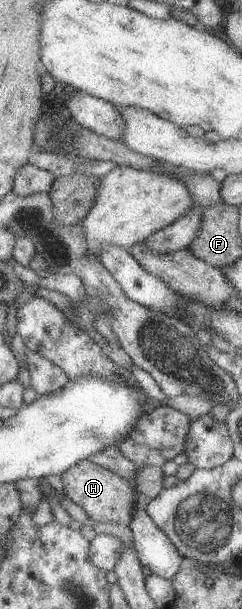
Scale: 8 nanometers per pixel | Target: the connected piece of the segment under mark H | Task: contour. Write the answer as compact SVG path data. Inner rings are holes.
M88 458L78 461L76 465L66 469L61 474L61 479L63 481L63 493L76 505L80 505L88 517L95 522L129 525L132 521L134 505L141 498L135 488L135 483L118 477L116 473L92 463Z

